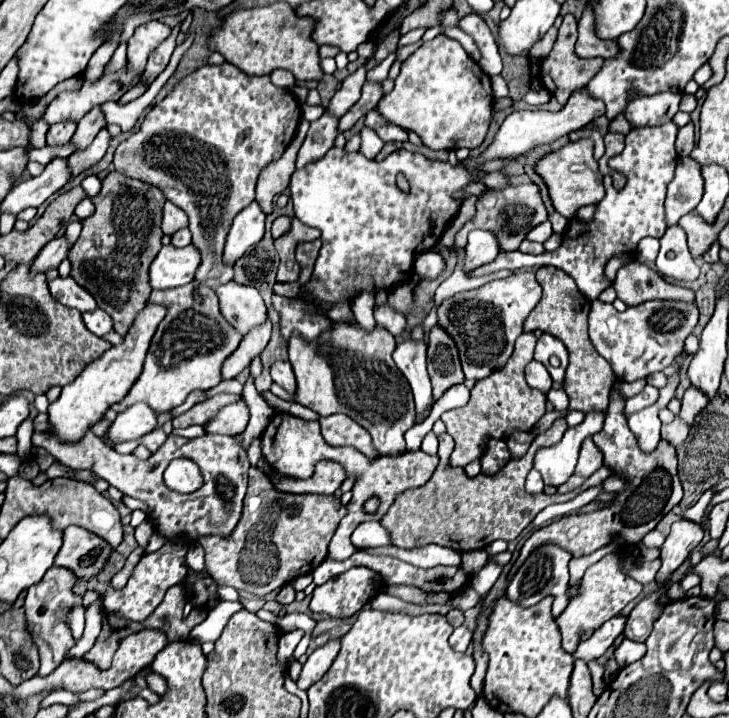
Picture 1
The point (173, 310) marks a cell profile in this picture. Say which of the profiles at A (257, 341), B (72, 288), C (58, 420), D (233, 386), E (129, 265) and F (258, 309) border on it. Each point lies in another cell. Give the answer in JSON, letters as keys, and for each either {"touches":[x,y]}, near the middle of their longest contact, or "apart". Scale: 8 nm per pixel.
{"A":{"touches":[227,358]},"B":"apart","C":{"touches":[146,352]},"D":{"touches":[213,387]},"E":{"touches":[148,296]},"F":{"touches":[224,317]}}

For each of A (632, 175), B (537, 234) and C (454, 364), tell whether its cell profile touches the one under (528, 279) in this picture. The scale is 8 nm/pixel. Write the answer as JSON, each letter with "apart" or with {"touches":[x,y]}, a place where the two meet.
{"A":{"touches":[524,269]},"B":"apart","C":{"touches":[456,347]}}

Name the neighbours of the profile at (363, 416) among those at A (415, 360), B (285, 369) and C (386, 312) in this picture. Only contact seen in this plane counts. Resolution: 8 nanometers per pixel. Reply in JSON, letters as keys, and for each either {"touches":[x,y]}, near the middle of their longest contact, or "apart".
{"A":{"touches":[405,378]},"B":{"touches":[294,375]},"C":{"touches":[386,329]}}

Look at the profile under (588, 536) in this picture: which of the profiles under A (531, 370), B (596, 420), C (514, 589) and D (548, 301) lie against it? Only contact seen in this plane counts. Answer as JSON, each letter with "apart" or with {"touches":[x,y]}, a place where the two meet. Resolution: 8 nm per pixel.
{"A":"apart","B":{"touches":[602,426]},"C":{"touches":[537,549]},"D":{"touches":[609,398]}}

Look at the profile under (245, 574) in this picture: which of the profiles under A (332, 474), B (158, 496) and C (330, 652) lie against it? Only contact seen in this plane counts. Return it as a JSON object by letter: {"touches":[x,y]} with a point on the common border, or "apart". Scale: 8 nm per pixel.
{"A":{"touches":[295,493]},"B":{"touches":[230,532]},"C":"apart"}

